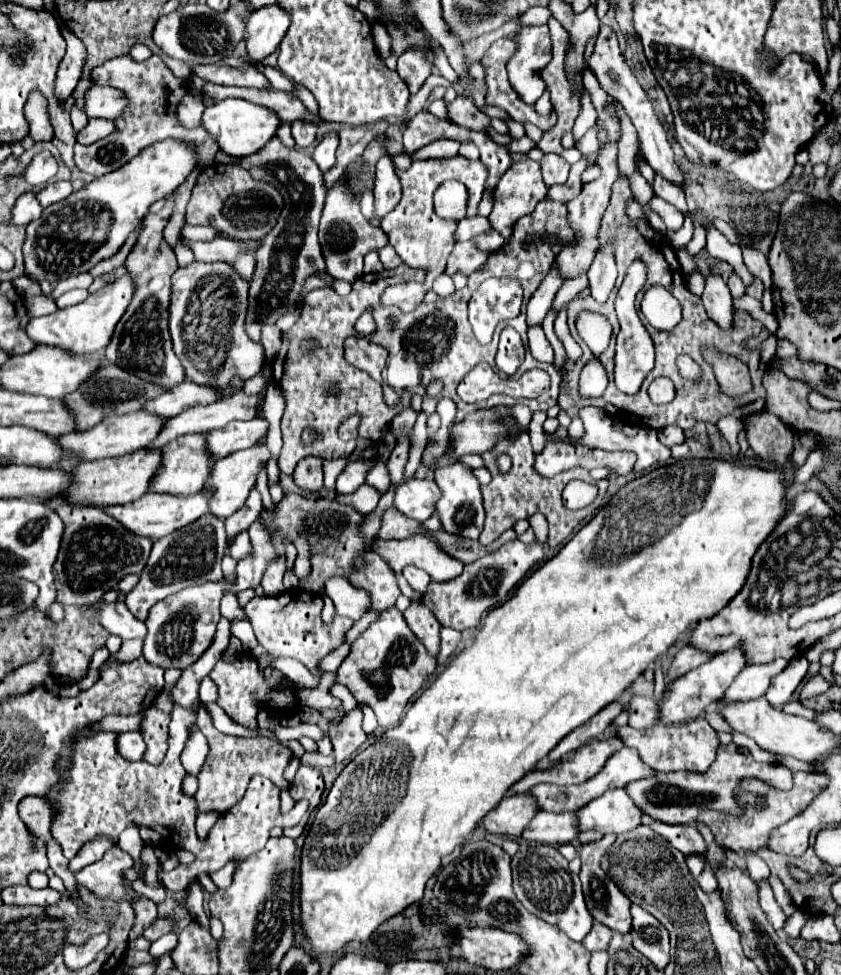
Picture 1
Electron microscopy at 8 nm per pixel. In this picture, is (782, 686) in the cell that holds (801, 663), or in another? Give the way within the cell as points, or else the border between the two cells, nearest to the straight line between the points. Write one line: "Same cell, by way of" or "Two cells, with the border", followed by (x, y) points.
Same cell, by way of (793, 675)

